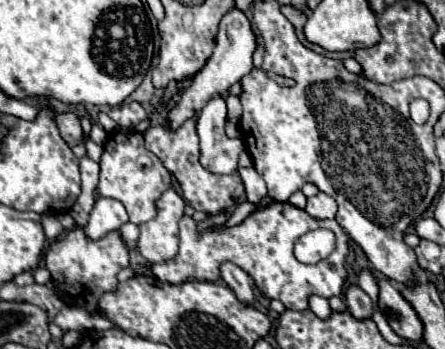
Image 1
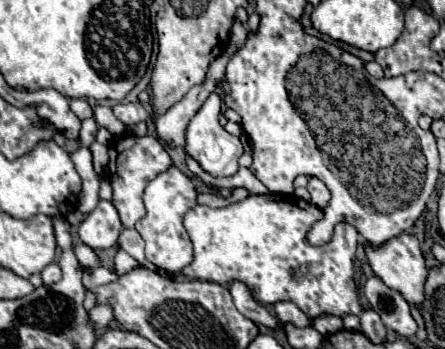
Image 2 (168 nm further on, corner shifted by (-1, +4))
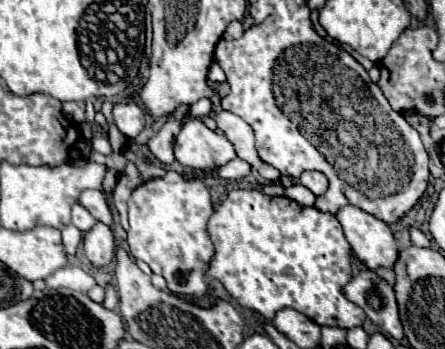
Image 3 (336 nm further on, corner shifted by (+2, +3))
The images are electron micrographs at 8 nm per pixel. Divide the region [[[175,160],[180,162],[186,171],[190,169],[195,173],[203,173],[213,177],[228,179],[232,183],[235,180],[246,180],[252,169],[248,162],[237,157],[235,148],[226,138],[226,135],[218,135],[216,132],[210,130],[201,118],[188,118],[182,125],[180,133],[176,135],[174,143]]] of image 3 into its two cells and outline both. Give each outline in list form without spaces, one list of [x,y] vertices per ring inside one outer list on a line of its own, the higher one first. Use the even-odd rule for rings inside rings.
[[[188,118],[182,125],[180,133],[176,135],[174,143],[175,160],[180,162],[186,171],[190,169],[195,173],[203,173],[209,170],[215,170],[219,166],[224,166],[237,157],[235,148],[226,138],[226,135],[218,135],[210,130],[201,118]]]
[[[236,157],[234,160],[228,162],[228,164],[219,166],[215,170],[205,171],[203,174],[219,177],[220,179],[228,179],[232,183],[236,183],[235,180],[240,180],[240,178],[242,178],[242,181],[246,180],[251,171],[252,169],[248,162],[241,160],[240,157]]]

